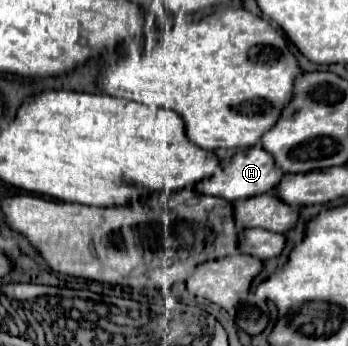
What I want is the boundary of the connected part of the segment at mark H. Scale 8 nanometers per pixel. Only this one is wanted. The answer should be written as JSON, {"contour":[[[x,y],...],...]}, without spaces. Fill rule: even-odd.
{"contour":[[[254,146],[254,148],[238,152],[230,162],[224,164],[220,174],[214,174],[214,176],[198,182],[196,190],[202,194],[220,196],[220,198],[226,198],[230,202],[238,202],[238,200],[246,200],[246,198],[252,198],[258,194],[274,192],[276,186],[280,184],[282,176],[284,176],[284,172],[280,172],[276,168],[274,156],[270,152],[264,152],[264,148],[260,148],[260,146]]]}

